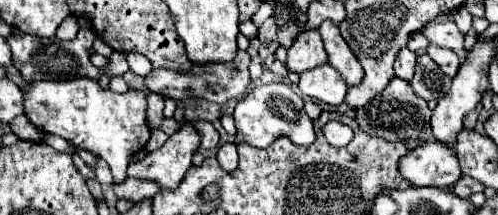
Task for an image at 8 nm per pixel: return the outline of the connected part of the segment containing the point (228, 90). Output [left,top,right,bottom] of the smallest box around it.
[146,51,252,103]

